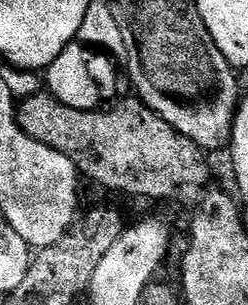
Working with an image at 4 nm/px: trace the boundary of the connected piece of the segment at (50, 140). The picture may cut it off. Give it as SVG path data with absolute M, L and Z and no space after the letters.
M45 91L33 97L25 97L19 102L16 122L30 139L46 143L46 147L66 155L66 159L76 165L76 172L81 178L89 177L94 184L101 185L104 189L113 189L116 193L137 193L138 196L149 197L152 201L168 201L172 196L176 196L180 201L195 202L210 185L208 165L204 162L205 150L186 139L186 135L174 131L174 127L170 127L166 119L159 117L143 101L119 101L108 107L113 109L75 109L66 107L66 103Z

